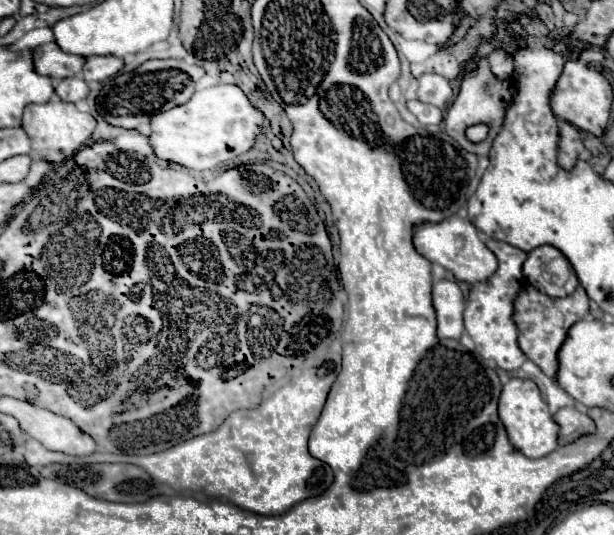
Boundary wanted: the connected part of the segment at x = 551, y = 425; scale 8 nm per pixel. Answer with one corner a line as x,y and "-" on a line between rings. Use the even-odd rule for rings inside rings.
511,378
501,392
499,398
499,418
507,430
511,444
523,452
527,458
541,458
551,454
557,448
559,426
553,422
547,404
543,402
539,388
533,380
527,378

